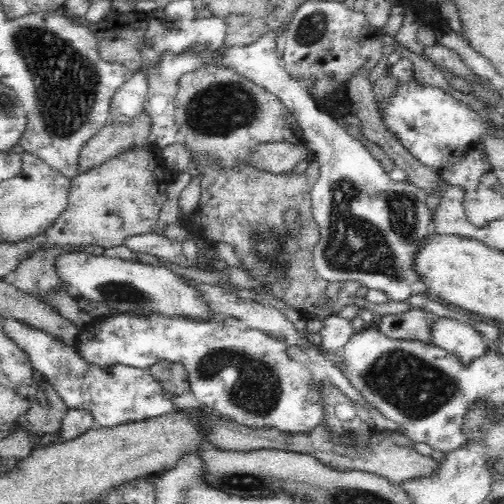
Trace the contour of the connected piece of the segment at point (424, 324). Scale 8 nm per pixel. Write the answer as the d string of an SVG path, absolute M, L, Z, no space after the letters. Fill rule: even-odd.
M422 310L386 314L375 320L372 327L395 340L430 342L430 318Z

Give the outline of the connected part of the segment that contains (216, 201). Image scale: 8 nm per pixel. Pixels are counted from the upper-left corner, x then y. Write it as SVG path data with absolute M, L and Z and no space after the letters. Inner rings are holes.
M194 155L188 160L190 172L198 178L200 204L194 212L192 229L198 232L205 240L211 242L227 242L232 245L241 266L248 275L258 282L258 286L250 288L255 293L269 293L273 298L280 300L285 307L296 309L306 322L312 319L323 320L328 314L339 312L350 304L355 304L356 292L361 287L358 281L330 282L322 279L315 272L313 266L313 248L319 240L319 229L311 214L311 186L319 178L319 164L312 155L307 160L307 169L302 173L289 171L288 173L274 174L260 171L248 165L237 167L220 167L218 161L204 163ZM295 210L299 214L299 226L302 232L296 236L289 234L288 225L284 221L284 214Z

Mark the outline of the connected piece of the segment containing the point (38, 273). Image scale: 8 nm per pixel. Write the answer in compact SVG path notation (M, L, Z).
M88 245L87 247L72 247L71 249L56 247L36 251L32 258L28 258L26 262L22 262L16 268L16 280L13 286L19 292L25 292L25 294L37 297L42 292L52 292L60 284L61 288L66 290L62 279L56 277L55 257L69 251L88 252L88 255L101 256L103 255L104 247Z

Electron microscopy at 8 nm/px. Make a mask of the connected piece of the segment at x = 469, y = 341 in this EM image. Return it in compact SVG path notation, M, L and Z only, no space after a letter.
M442 316L436 318L432 326L435 346L459 356L463 362L470 363L486 352L486 348L493 347L472 326L460 324L458 320Z

